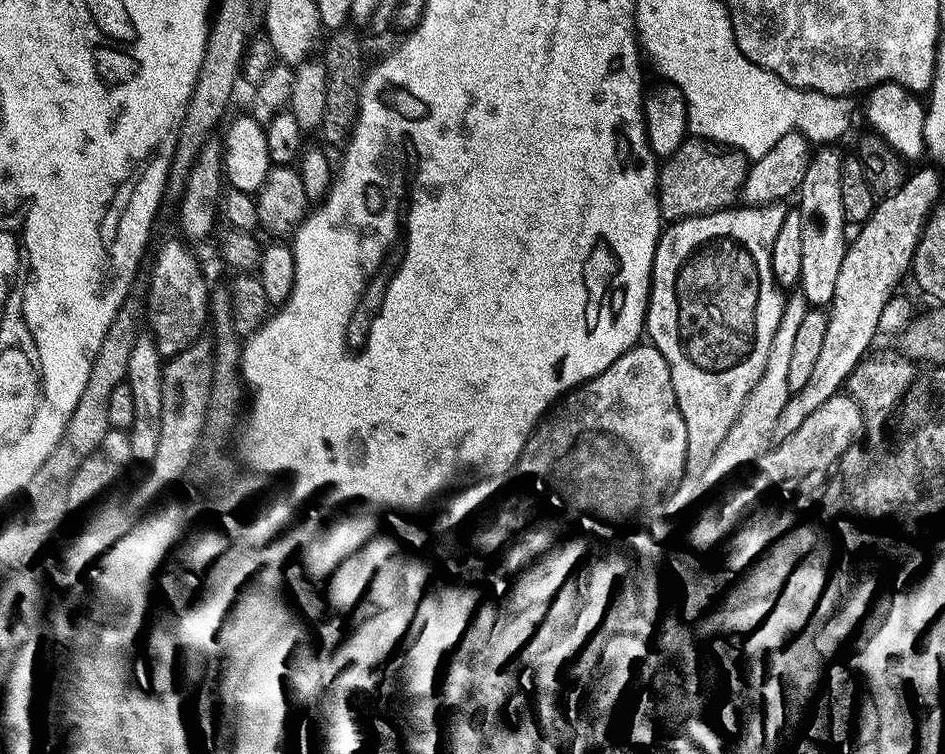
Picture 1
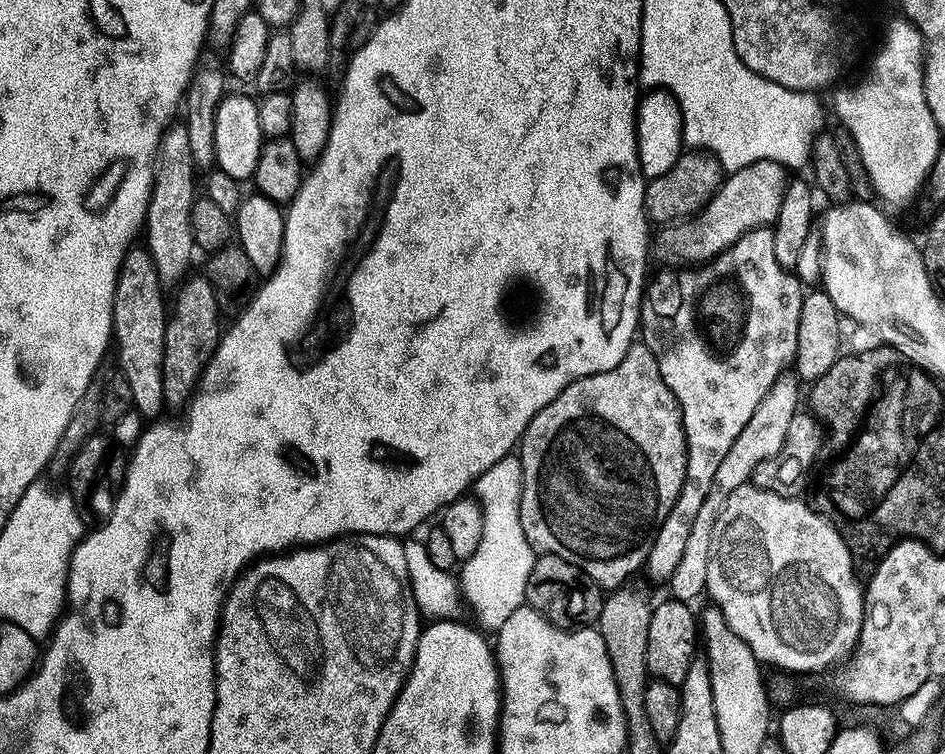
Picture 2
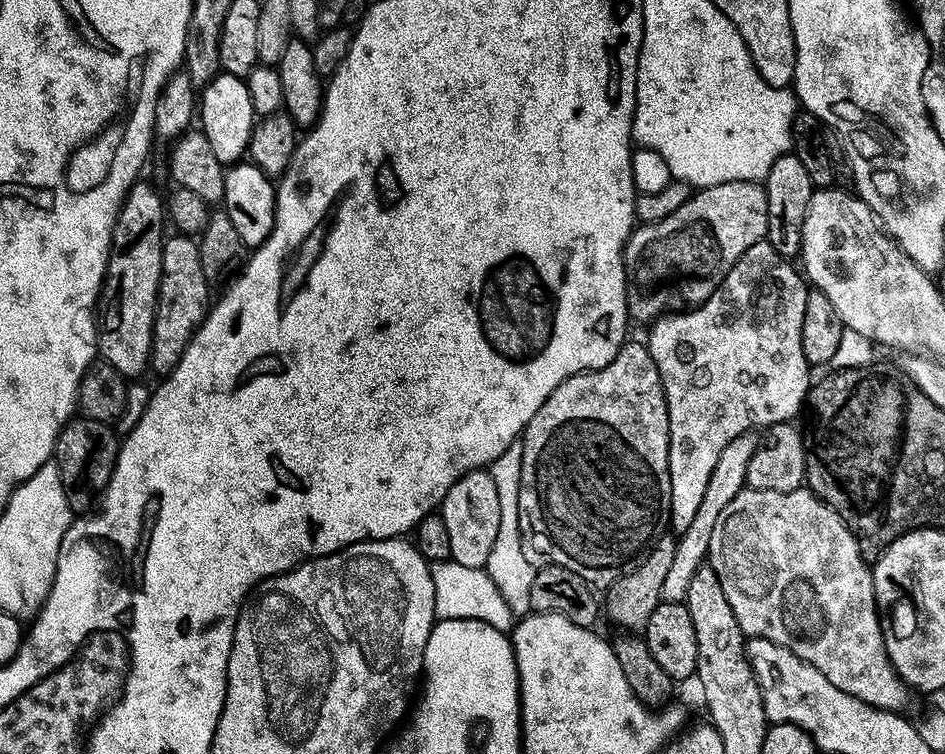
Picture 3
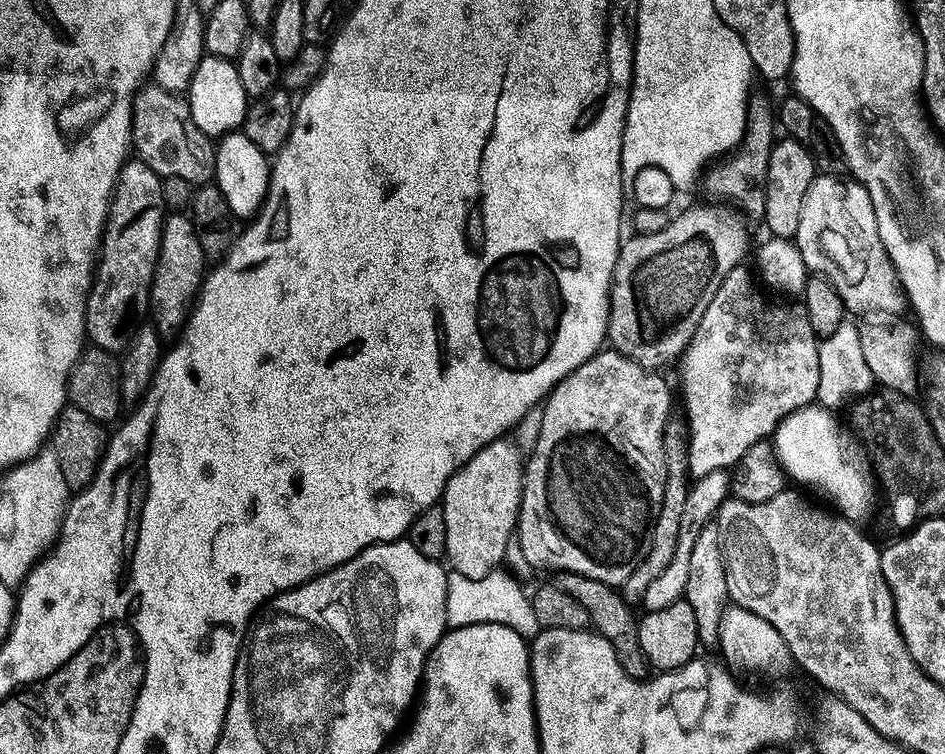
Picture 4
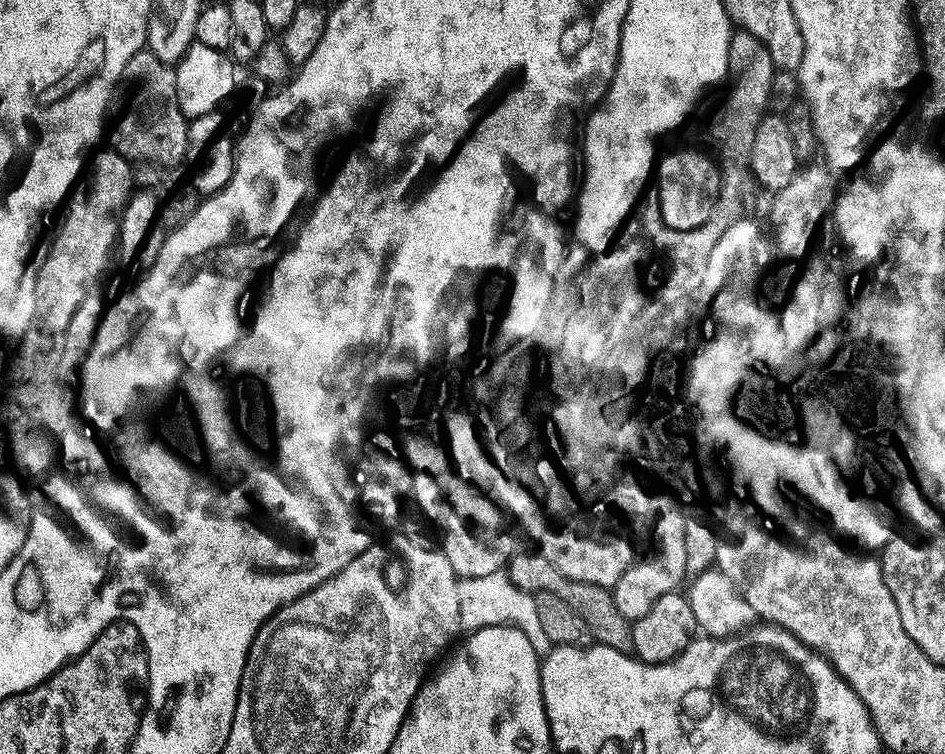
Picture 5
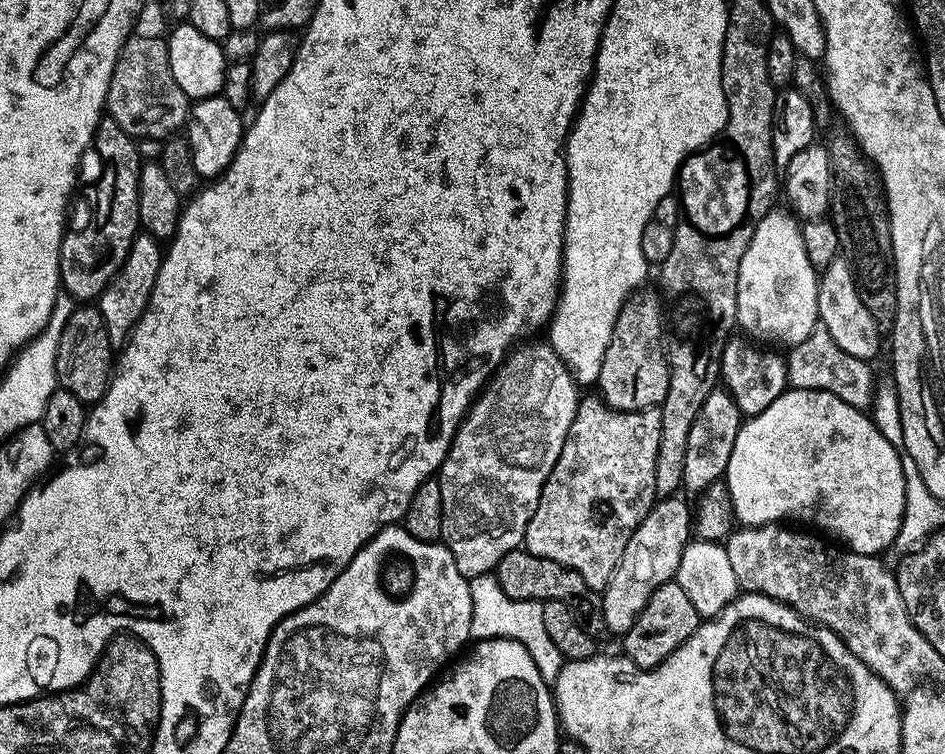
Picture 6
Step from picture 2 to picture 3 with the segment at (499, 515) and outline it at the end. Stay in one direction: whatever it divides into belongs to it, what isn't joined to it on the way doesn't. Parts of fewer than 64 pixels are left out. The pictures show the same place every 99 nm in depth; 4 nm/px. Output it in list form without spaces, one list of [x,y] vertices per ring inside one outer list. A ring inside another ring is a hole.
[[[522,443],[511,444],[491,464],[490,473],[498,490],[501,521],[498,525],[498,534],[494,541],[493,549],[490,550],[486,571],[494,582],[494,586],[498,586],[504,601],[510,606],[513,617],[523,618],[532,612],[532,607],[530,606],[530,586],[534,582],[536,568],[534,564],[528,561],[529,553],[526,551],[524,541],[520,538],[518,490],[520,489],[520,479],[522,478]]]

